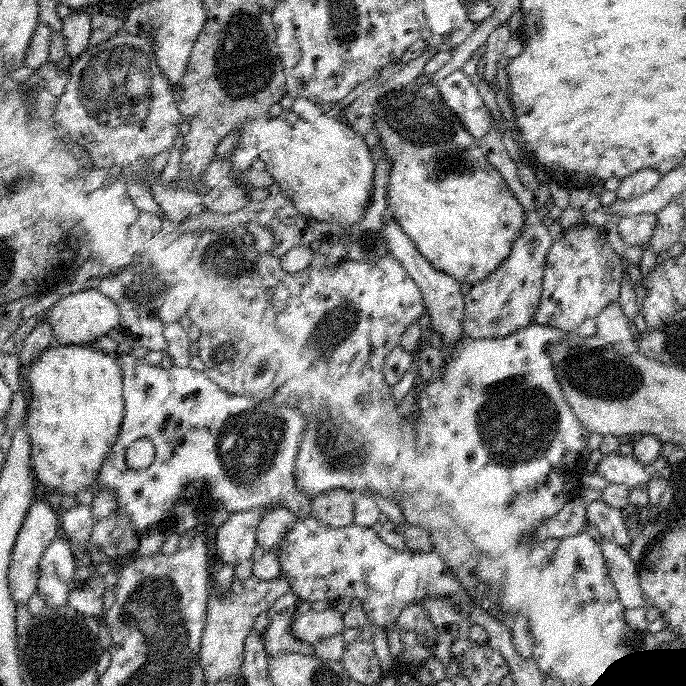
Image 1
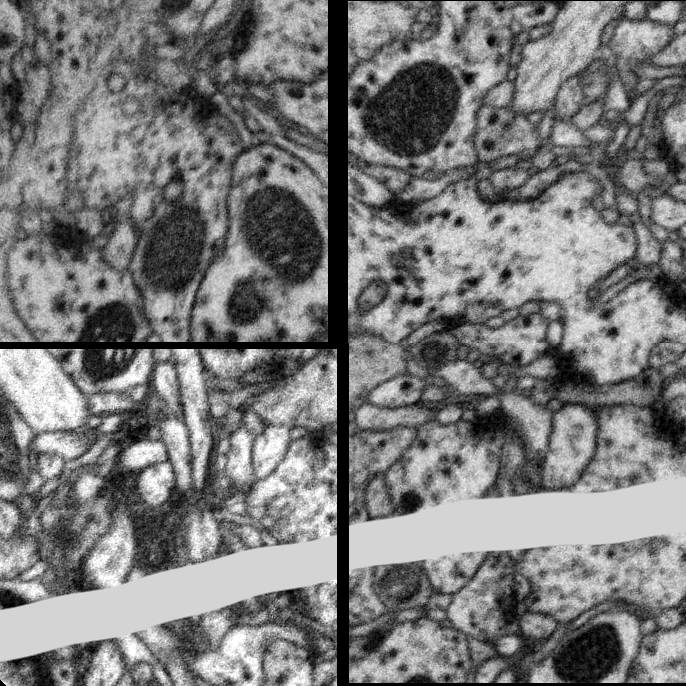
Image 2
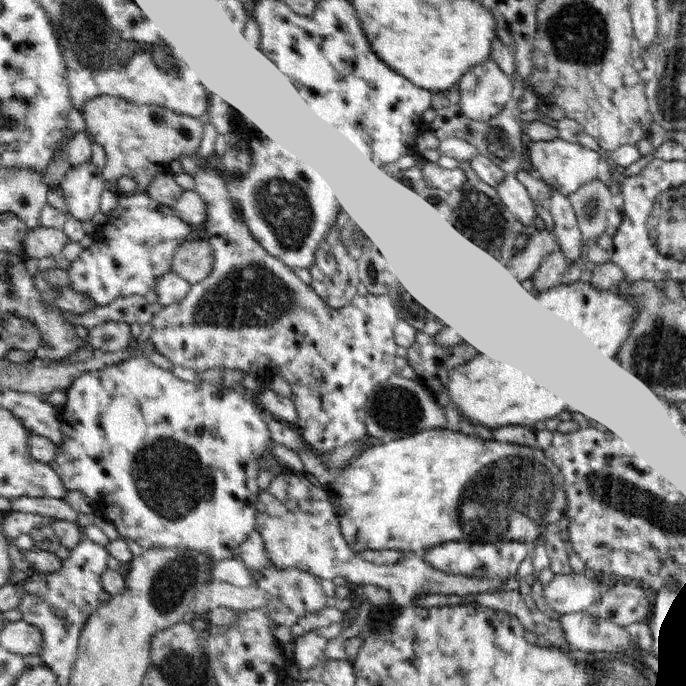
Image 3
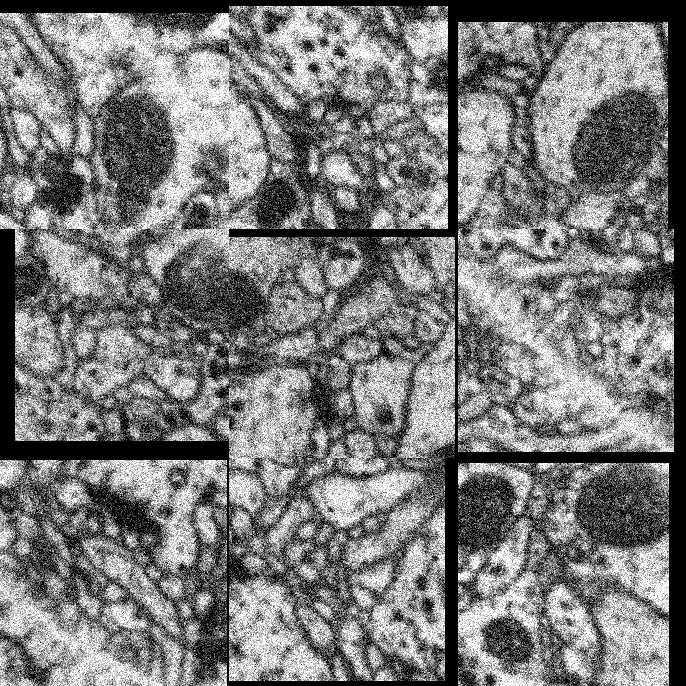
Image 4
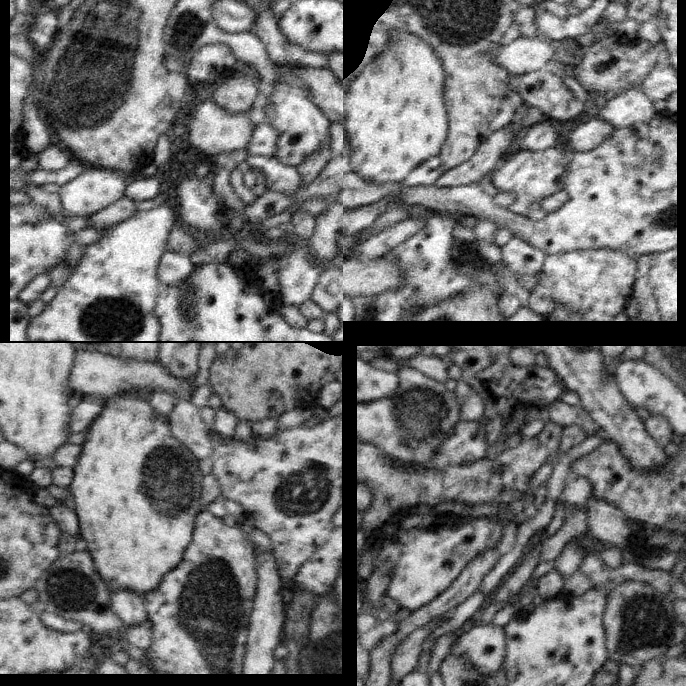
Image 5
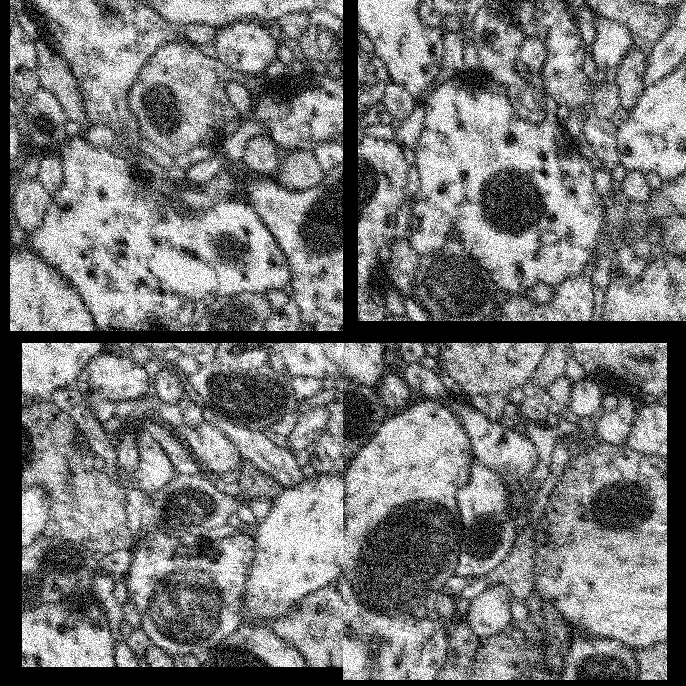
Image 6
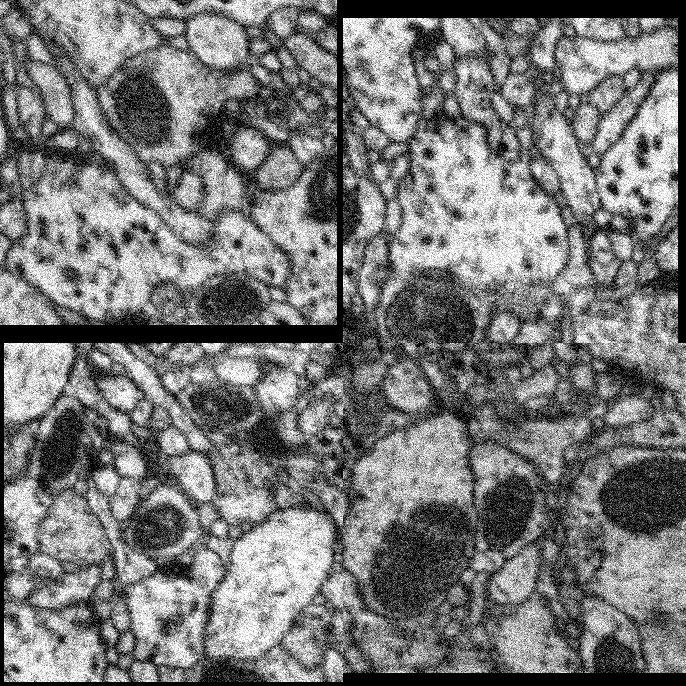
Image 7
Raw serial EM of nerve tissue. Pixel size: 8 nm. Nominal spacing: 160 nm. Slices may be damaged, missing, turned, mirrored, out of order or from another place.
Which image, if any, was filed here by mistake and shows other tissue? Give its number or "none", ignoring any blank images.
2

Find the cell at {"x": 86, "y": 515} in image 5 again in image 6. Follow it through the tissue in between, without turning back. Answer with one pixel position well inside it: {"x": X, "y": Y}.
{"x": 401, "y": 535}

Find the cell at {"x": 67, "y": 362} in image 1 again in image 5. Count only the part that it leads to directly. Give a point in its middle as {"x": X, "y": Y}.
{"x": 395, "y": 117}

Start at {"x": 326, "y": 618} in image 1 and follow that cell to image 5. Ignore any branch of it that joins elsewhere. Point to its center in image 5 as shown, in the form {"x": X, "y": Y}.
{"x": 94, "y": 189}

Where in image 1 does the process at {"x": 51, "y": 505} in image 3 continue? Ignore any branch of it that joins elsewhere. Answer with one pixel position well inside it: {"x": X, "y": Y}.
{"x": 620, "y": 567}

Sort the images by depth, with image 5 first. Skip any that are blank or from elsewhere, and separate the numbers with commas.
5, 4, 7, 6, 3, 1

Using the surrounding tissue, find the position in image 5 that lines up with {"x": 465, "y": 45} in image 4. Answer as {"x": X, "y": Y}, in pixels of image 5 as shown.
{"x": 671, "y": 156}

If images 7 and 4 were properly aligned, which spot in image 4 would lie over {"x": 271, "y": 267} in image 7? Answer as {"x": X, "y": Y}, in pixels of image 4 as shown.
{"x": 54, "y": 261}

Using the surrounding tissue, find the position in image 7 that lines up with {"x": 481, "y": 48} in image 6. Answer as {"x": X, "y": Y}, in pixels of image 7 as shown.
{"x": 458, "y": 87}

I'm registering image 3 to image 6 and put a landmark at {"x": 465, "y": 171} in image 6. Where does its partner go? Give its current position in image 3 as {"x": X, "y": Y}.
{"x": 152, "y": 423}

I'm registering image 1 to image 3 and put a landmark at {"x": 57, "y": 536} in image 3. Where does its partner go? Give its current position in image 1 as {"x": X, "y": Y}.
{"x": 624, "y": 510}

